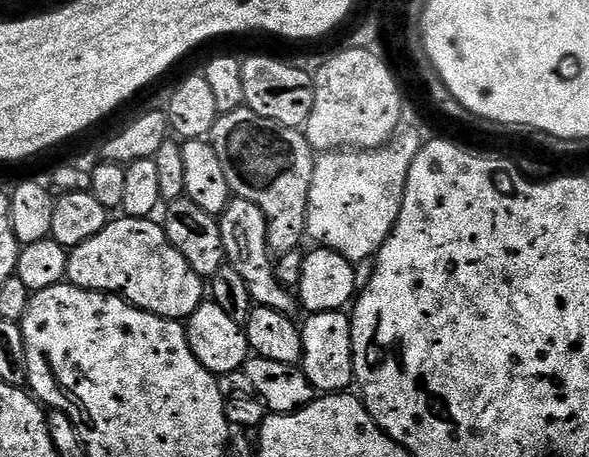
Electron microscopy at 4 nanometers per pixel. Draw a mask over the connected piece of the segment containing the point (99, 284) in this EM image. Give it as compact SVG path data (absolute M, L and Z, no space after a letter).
M117 217L103 228L103 232L69 250L68 281L84 290L115 294L160 318L188 320L207 298L207 286L201 275L171 245L160 221Z

